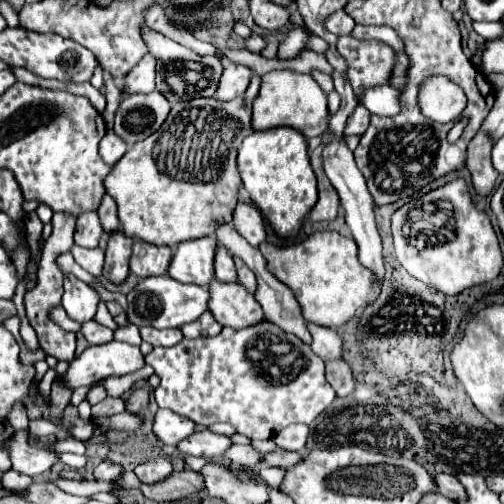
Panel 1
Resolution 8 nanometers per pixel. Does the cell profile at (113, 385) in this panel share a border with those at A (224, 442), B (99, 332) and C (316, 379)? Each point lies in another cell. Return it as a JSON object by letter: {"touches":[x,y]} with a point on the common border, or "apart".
{"A":"apart","B":"apart","C":{"touches":[151,367]}}

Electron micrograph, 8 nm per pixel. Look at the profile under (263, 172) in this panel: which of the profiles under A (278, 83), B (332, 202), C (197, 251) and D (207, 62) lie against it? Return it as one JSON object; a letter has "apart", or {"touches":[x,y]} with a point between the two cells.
{"A":{"touches":[285,125]},"B":{"touches":[316,183]},"C":"apart","D":"apart"}

